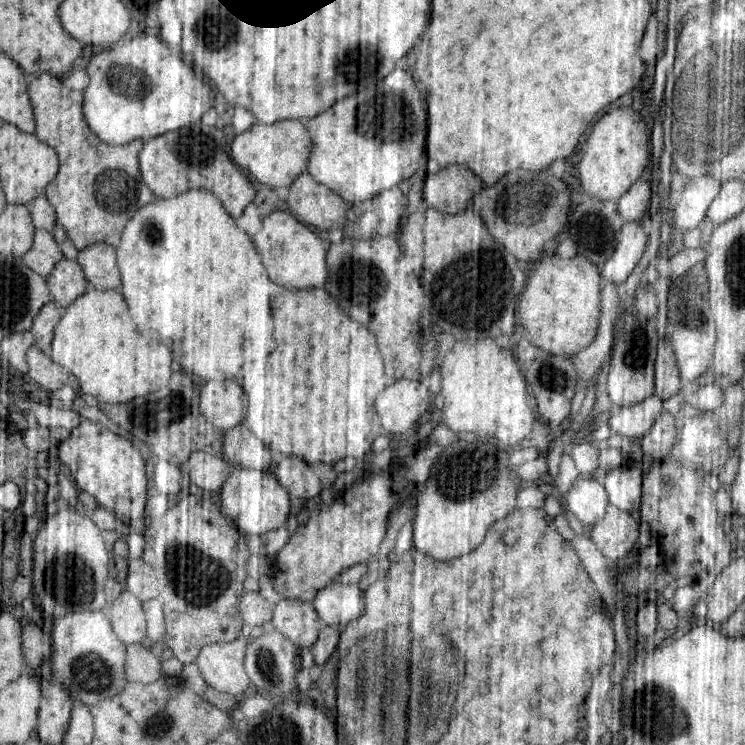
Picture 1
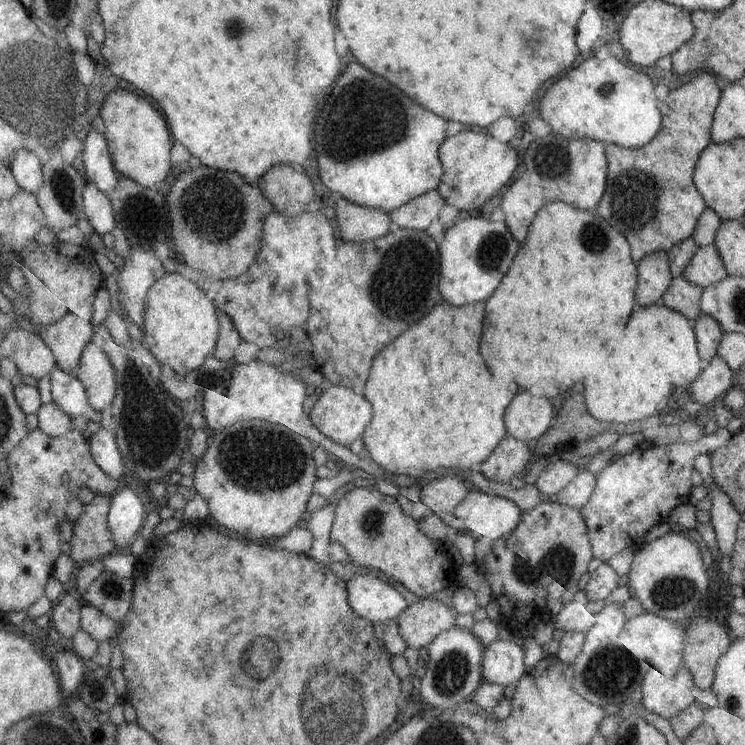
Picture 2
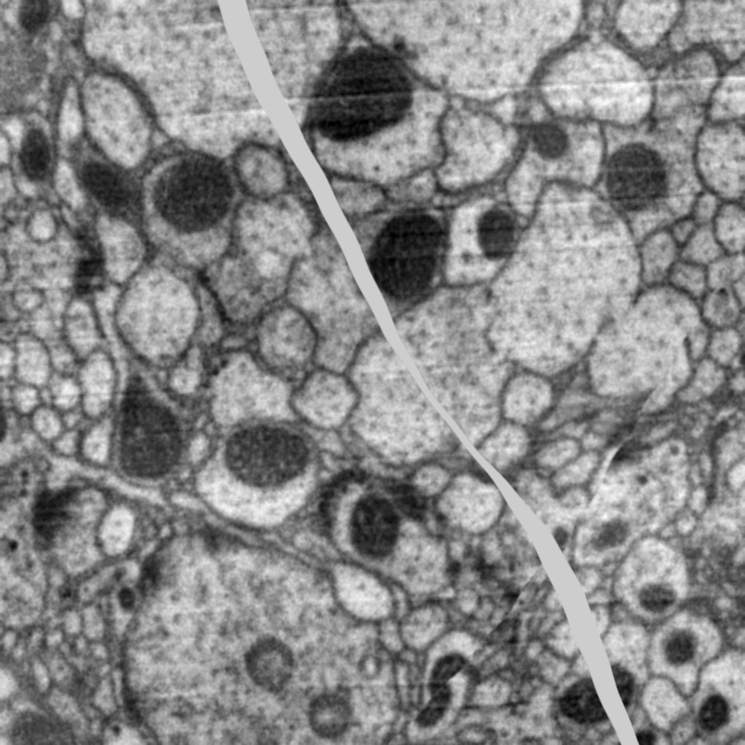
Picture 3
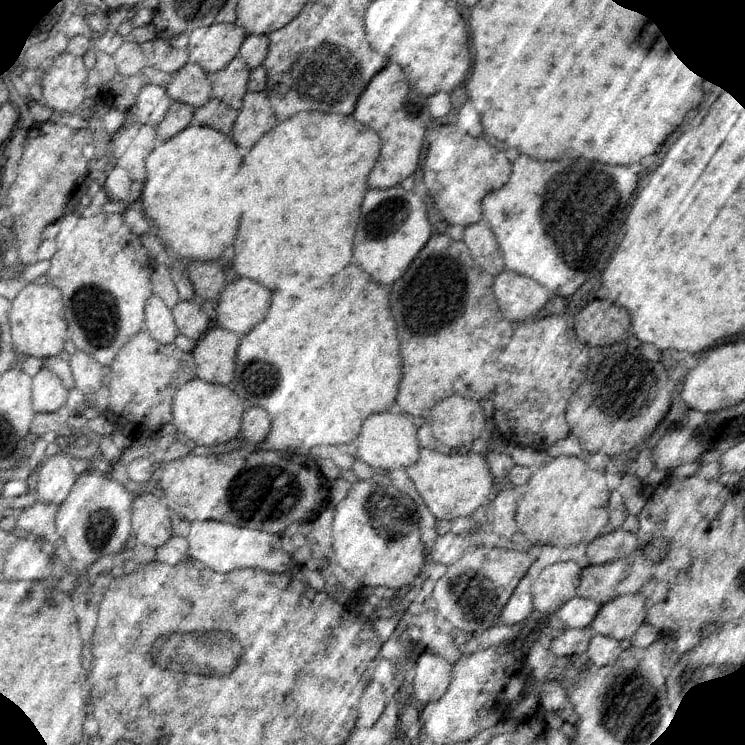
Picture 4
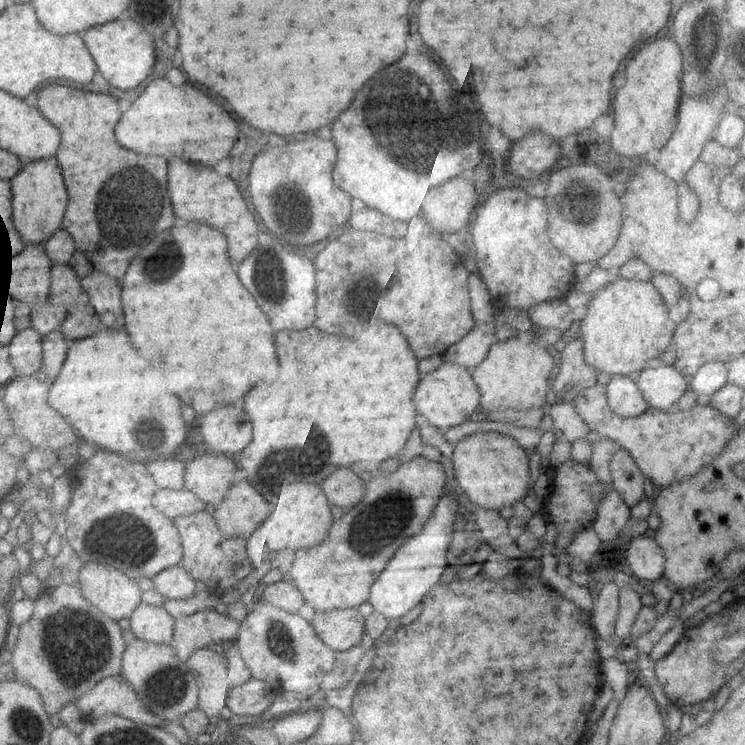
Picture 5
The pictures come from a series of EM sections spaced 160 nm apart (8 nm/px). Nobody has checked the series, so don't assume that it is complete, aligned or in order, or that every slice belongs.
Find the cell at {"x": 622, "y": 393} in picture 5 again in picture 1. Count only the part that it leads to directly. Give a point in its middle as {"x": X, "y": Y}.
{"x": 624, "y": 485}

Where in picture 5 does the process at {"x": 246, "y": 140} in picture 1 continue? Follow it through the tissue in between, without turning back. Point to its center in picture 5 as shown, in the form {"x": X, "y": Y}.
{"x": 291, "y": 187}

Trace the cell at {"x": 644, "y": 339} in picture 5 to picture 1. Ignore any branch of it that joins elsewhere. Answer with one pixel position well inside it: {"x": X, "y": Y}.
{"x": 560, "y": 308}

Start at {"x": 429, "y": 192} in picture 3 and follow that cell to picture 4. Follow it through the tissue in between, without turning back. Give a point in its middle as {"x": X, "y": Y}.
{"x": 479, "y": 241}

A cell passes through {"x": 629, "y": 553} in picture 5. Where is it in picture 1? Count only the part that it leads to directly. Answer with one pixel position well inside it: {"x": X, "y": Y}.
{"x": 586, "y": 501}

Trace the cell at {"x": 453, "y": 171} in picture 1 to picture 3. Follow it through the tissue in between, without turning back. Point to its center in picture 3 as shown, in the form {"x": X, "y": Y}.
{"x": 263, "y": 175}

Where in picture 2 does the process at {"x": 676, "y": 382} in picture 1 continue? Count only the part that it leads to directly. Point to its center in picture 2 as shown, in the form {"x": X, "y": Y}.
{"x": 68, "y": 338}

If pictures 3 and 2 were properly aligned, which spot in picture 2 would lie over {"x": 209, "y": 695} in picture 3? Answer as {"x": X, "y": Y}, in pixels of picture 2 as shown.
{"x": 200, "y": 695}

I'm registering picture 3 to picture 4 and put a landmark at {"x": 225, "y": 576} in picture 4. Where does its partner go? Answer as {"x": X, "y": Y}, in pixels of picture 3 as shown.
{"x": 332, "y": 613}

